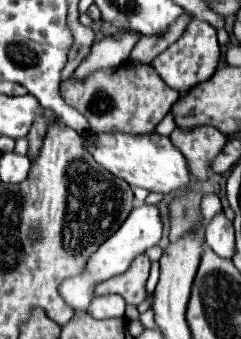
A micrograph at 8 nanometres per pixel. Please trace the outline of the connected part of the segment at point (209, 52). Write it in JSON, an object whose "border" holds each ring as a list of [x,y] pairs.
{"border":[[[191,16],[183,36],[173,42],[163,54],[159,54],[153,62],[155,70],[159,72],[159,76],[175,90],[179,92],[187,92],[191,86],[207,80],[215,68],[217,68],[217,62],[219,62],[219,56],[221,56],[221,46],[217,42],[217,32],[215,28],[205,22],[205,20],[199,20],[197,16]]]}

